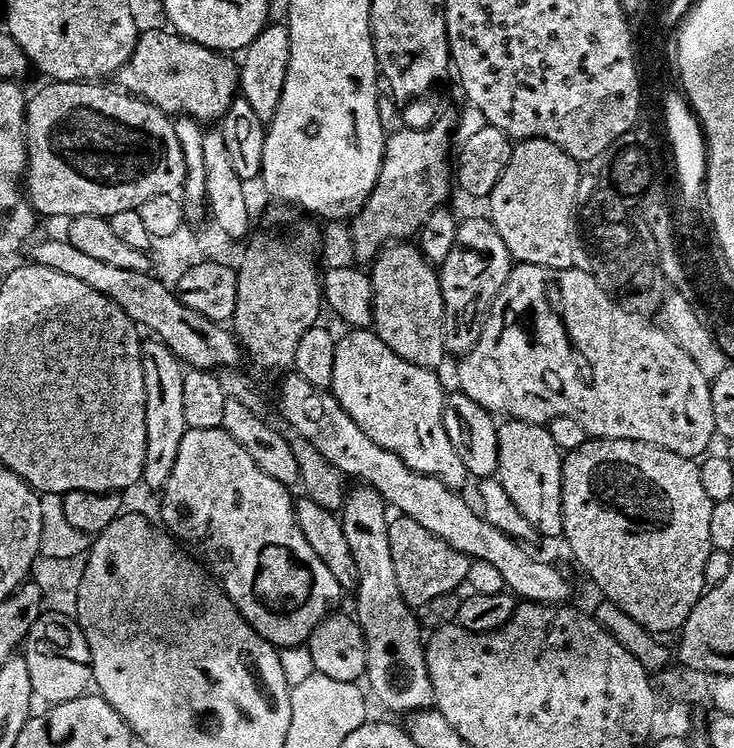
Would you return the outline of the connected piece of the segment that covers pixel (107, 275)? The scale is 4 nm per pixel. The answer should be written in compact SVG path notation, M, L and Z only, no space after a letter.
M66 238L40 240L36 245L34 244L31 245L31 248L33 247L31 259L35 263L42 266L50 266L50 270L59 270L61 274L70 274L70 278L78 278L78 282L86 282L86 286L91 286L93 290L98 290L98 294L110 298L110 302L114 302L119 306L132 319L133 324L141 329L149 328L152 331L149 333L167 346L185 365L205 370L235 369L239 365L242 349L235 335L223 323L198 314L198 310L190 310L190 306L186 306L181 302L176 297L175 291L169 285L163 284L162 281L156 279L151 271L121 270L118 266L109 266L106 262L98 261L83 253L82 250L70 246L70 242Z

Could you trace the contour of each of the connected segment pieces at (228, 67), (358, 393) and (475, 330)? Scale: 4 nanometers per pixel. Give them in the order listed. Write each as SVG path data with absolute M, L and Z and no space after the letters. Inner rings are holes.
M156 28L150 29L149 32L141 31L137 35L134 54L130 54L130 58L122 65L118 73L118 84L123 91L158 106L173 118L189 116L191 120L199 122L223 120L226 110L238 95L239 82L238 64L231 55L195 44L193 40L185 40L171 30L159 32Z
M357 328L345 331L345 333L345 336L341 335L336 342L336 349L334 350L334 378L332 379L330 389L332 395L335 396L337 402L342 406L342 410L346 410L346 414L350 414L350 418L354 418L354 422L358 422L358 426L362 430L362 434L366 434L366 438L370 438L374 442L378 442L378 446L398 454L398 458L402 458L402 462L406 462L406 466L410 466L416 472L438 478L447 488L463 489L464 480L467 481L469 475L466 466L462 466L462 461L458 459L458 453L454 450L454 446L450 446L450 438L446 438L446 426L444 425L444 397L446 395L446 388L440 385L440 380L436 377L437 373L431 368L414 366L410 362L406 362L406 358L394 354L394 350L390 350L390 346L386 346L386 342L382 342L382 338L376 335L375 331Z
M464 218L458 223L458 238L446 262L438 265L440 289L444 303L444 351L449 357L459 358L466 355L478 338L482 338L482 326L486 322L496 295L502 290L512 273L514 261L506 250L506 242L494 230L491 219Z

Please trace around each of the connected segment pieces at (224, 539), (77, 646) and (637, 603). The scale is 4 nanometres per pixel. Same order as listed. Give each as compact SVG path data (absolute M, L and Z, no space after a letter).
M189 428L178 446L178 459L174 470L170 470L170 478L162 490L164 497L160 500L163 527L203 561L248 625L273 646L304 644L321 620L333 611L332 603L337 599L336 604L342 596L334 574L330 574L322 558L314 554L302 530L298 530L294 496L288 492L291 492L289 485L274 482L270 474L262 474L254 458L250 458L223 428Z
M47 610L41 611L39 618L33 622L22 645L22 655L26 662L26 670L30 670L30 686L33 697L37 701L45 700L45 705L51 706L71 699L78 699L89 691L92 679L92 659L90 646L86 642L86 634L80 629L79 620Z
M589 438L582 446L578 446L573 452L567 453L562 460L562 514L564 515L563 539L568 539L568 548L572 551L574 559L580 563L580 568L596 583L596 588L603 599L617 604L634 622L638 622L647 632L664 634L660 632L672 632L683 629L690 610L694 610L696 603L706 591L704 571L706 570L706 558L711 554L713 546L710 542L710 510L713 502L706 498L706 489L702 487L702 481L698 478L699 463L695 459L674 454L662 446L654 446L650 442L641 440L601 440Z

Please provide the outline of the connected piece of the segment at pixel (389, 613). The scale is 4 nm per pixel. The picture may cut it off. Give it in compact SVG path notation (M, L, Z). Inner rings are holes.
M360 482L354 487L357 488L347 489L339 518L354 566L358 566L354 619L364 631L367 687L370 692L372 687L381 706L392 712L407 714L417 712L419 708L431 708L432 687L430 674L426 670L422 629L413 605L402 598L402 590L398 590L398 577L394 574L394 557L390 554L388 533L389 509L380 495L367 484Z

